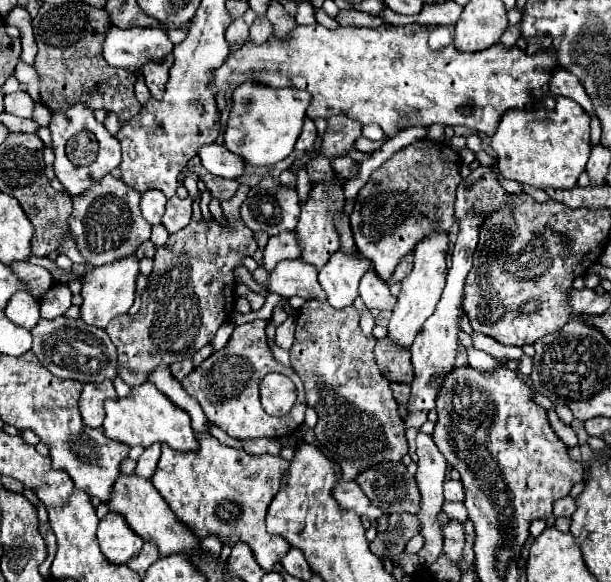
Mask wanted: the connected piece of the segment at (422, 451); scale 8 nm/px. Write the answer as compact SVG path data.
M419 432L416 437L416 453L418 455L418 471L416 471L416 481L418 481L418 489L422 493L422 509L418 513L418 519L420 519L420 525L422 525L422 535L426 539L426 545L422 547L422 551L418 553L420 557L420 563L422 565L432 565L440 551L442 551L442 543L444 543L444 535L442 535L442 527L438 523L438 513L442 509L442 503L444 503L444 497L442 497L442 483L444 483L444 477L446 477L446 469L448 469L448 463L444 459L444 455L438 451L436 443L434 443L432 436Z

